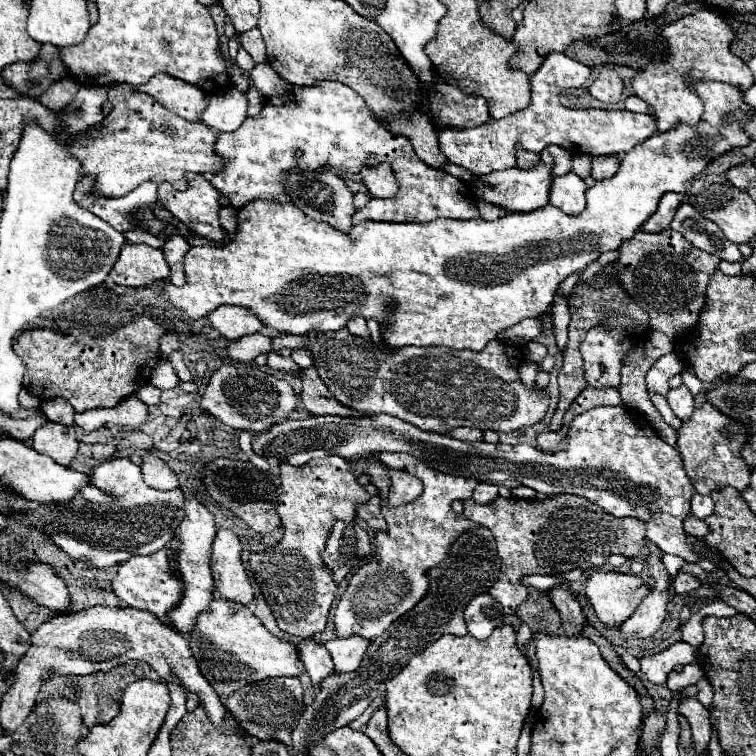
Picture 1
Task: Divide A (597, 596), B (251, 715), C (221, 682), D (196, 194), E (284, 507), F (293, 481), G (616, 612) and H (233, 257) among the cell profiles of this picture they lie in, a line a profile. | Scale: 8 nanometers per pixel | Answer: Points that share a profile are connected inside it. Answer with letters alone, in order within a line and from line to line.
A G
B
C
D
E F
H

